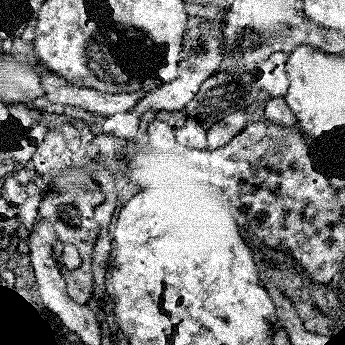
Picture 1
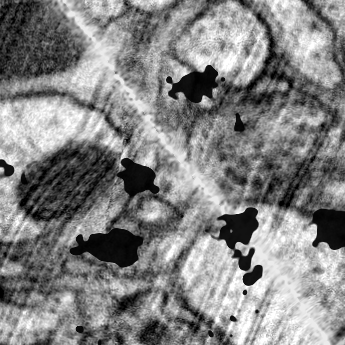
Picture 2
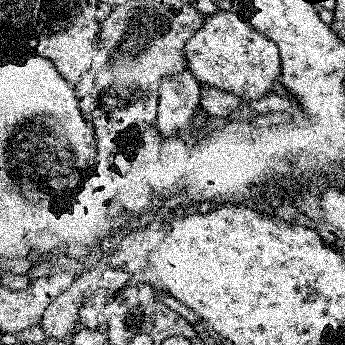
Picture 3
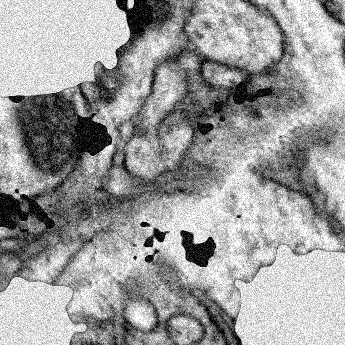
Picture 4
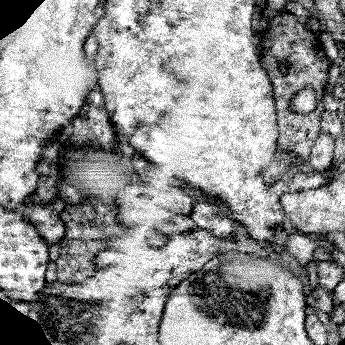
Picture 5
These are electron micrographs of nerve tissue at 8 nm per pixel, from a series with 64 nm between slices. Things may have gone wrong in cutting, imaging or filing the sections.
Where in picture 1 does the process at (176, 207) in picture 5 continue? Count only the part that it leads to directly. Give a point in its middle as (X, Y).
(192, 137)

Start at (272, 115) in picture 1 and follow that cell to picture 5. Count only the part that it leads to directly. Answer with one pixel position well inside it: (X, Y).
(49, 224)

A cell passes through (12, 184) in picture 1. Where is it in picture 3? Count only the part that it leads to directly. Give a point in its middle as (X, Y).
(91, 342)

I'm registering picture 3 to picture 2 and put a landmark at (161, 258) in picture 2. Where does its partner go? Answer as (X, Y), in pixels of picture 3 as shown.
(147, 247)

